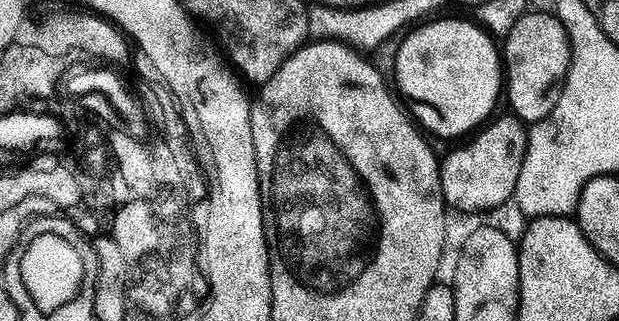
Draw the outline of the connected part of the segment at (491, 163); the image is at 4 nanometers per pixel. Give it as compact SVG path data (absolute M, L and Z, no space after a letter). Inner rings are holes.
M499 116L485 123L471 139L464 142L469 144L454 149L448 157L440 160L442 194L449 209L484 212L487 208L496 208L499 204L506 203L507 200L509 203L515 197L518 174L522 174L522 162L526 158L528 128L517 116Z

